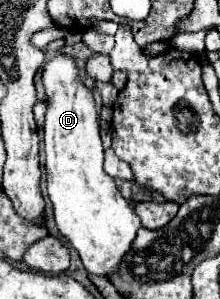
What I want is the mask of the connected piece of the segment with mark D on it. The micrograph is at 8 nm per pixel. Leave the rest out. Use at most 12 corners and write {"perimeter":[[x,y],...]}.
{"perimeter":[[44,65],[48,197],[90,275],[114,277],[140,219],[104,173],[92,93]]}

